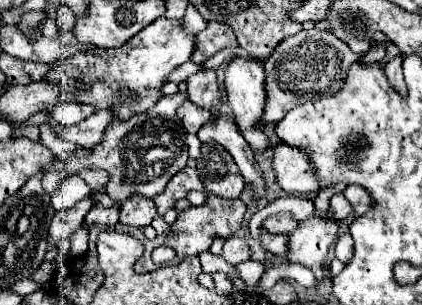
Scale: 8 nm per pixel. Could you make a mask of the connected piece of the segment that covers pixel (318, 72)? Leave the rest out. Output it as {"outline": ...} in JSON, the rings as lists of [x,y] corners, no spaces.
{"outline":[[[309,29],[283,39],[273,55],[263,63],[267,99],[261,123],[277,123],[281,117],[285,117],[289,109],[299,103],[337,93],[345,83],[349,65],[357,59],[359,55],[355,55],[341,39],[329,35],[327,31]]]}

